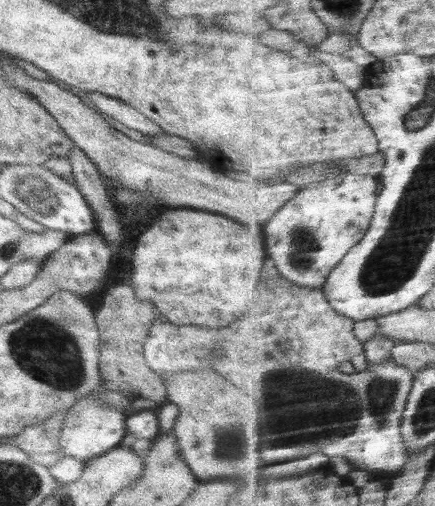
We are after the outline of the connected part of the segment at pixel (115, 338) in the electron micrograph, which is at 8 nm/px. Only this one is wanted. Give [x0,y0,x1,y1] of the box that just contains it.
[94,284,169,408]

